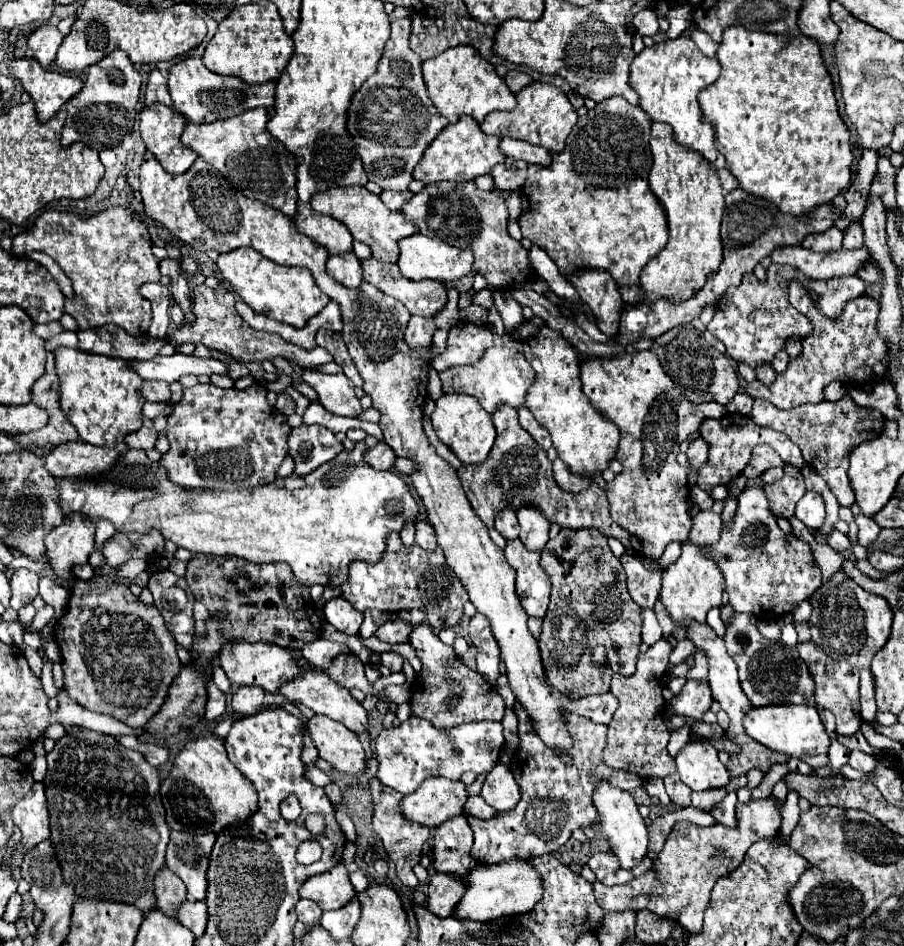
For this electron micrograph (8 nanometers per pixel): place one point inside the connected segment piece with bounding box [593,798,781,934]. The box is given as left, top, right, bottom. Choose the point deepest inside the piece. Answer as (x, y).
(678, 886)

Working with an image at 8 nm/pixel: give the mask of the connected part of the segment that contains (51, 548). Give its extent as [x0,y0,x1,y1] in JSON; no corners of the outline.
[45,514,95,578]

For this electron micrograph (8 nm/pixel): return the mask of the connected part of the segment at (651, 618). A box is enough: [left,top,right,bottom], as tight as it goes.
[641,608,661,646]

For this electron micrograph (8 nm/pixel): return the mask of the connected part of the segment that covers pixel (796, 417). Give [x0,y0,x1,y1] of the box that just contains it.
[751,396,883,506]

